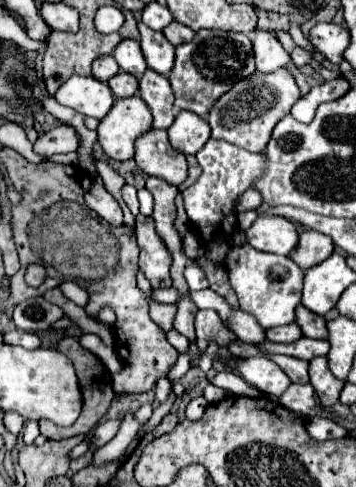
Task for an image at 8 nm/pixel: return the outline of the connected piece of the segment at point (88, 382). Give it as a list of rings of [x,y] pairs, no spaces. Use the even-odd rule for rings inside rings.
[[[64,337],[60,343],[58,343],[58,349],[74,363],[74,369],[76,369],[76,375],[80,379],[80,385],[82,385],[82,395],[84,395],[84,405],[82,405],[82,413],[80,417],[74,421],[74,425],[70,427],[58,427],[46,419],[40,421],[40,433],[50,439],[50,441],[60,441],[60,439],[66,439],[66,437],[72,437],[72,435],[82,435],[84,429],[92,429],[96,423],[98,423],[98,407],[108,407],[112,397],[114,397],[114,391],[112,391],[112,383],[110,383],[110,373],[108,369],[104,367],[104,363],[92,355],[90,351],[82,349],[78,339],[76,337]]]

